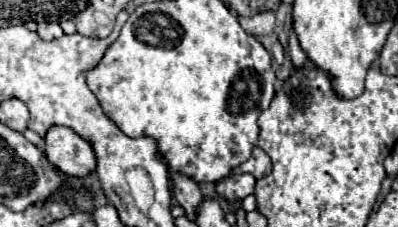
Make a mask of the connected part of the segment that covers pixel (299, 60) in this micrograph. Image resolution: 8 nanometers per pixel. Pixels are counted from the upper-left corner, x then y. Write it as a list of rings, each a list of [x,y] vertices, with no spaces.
[[[290,29],[290,35],[288,35],[288,47],[290,47],[290,57],[292,57],[294,67],[302,67],[308,59],[306,59],[306,53],[300,49],[300,43],[298,43],[298,39],[296,39],[294,29]]]

